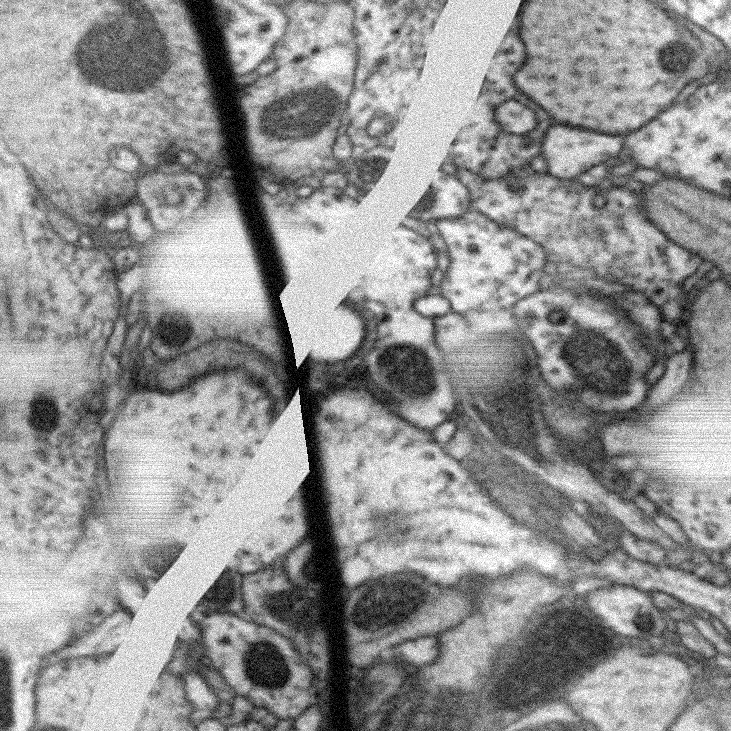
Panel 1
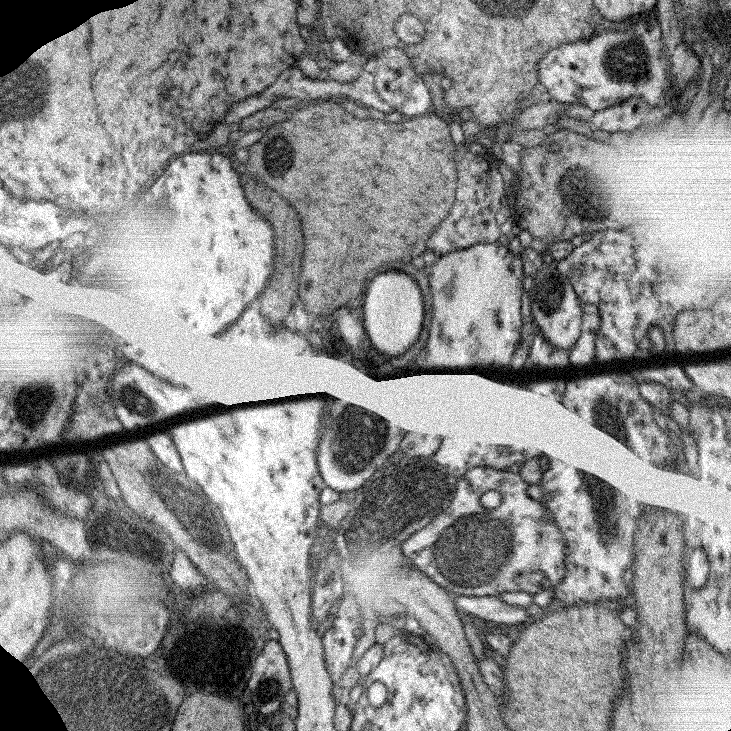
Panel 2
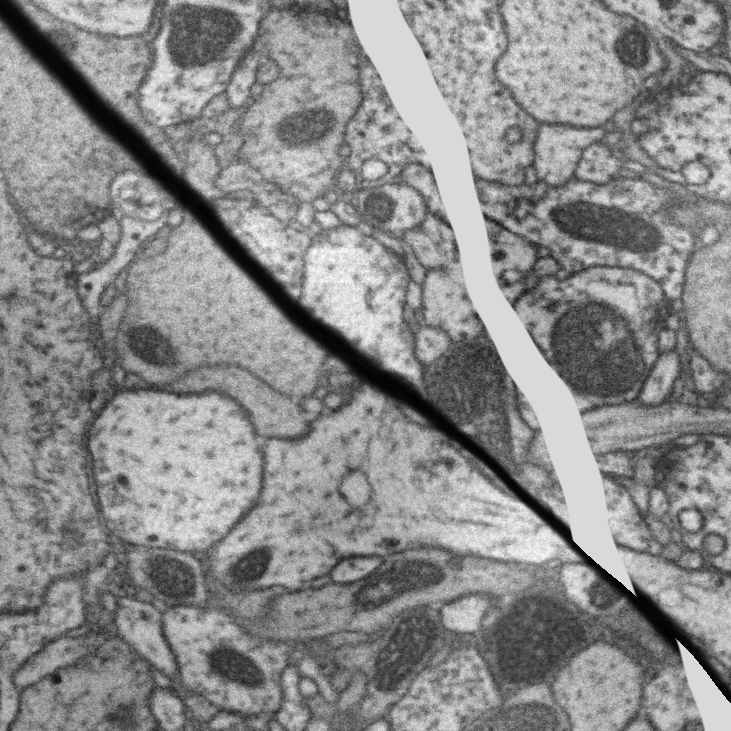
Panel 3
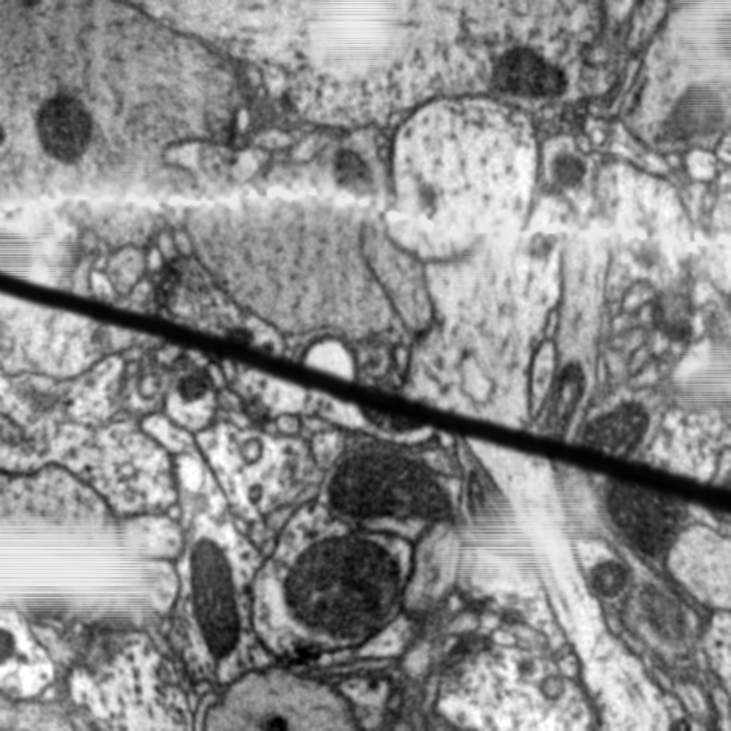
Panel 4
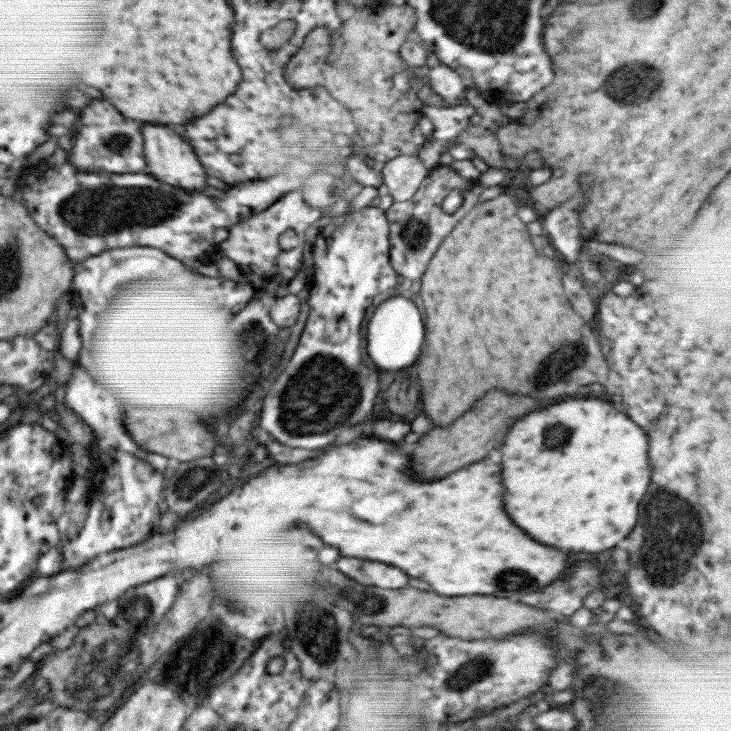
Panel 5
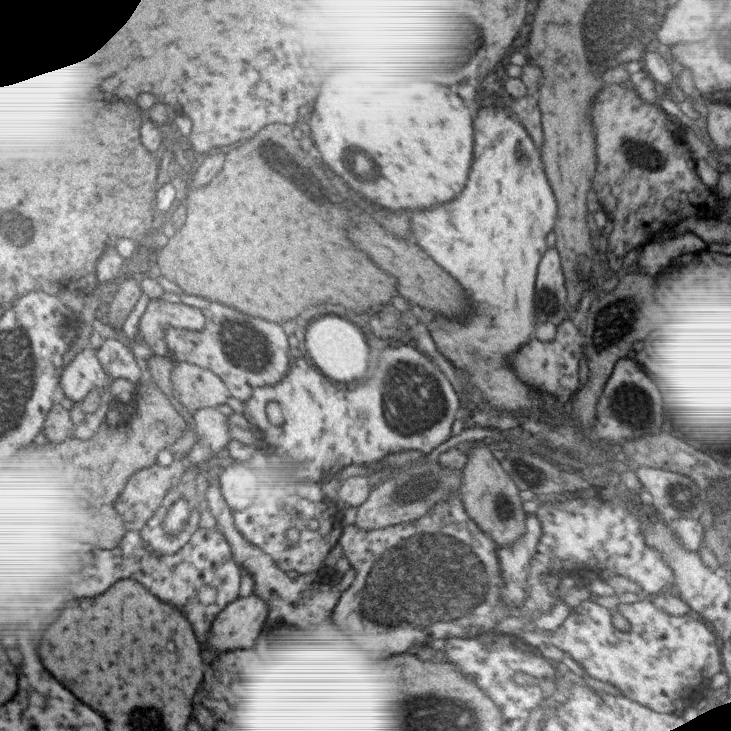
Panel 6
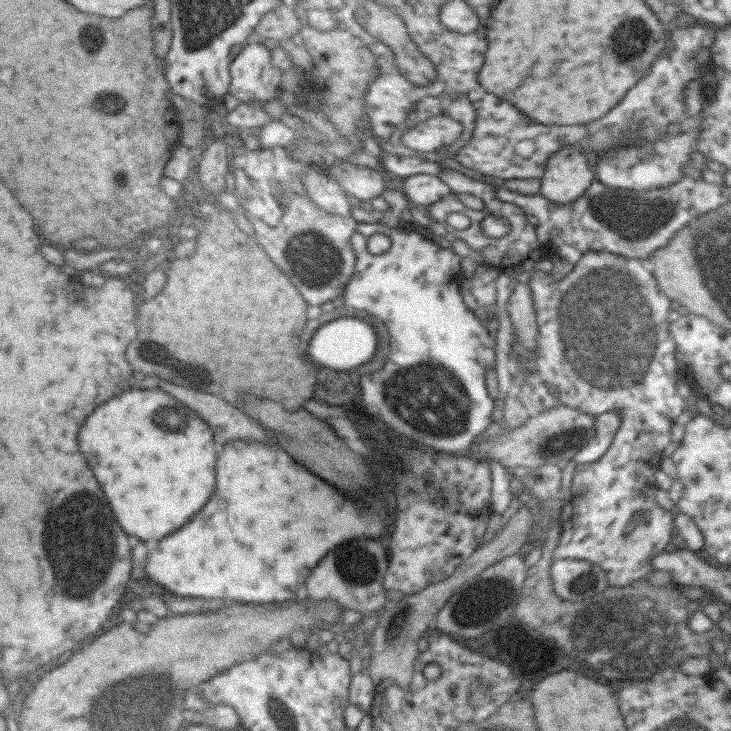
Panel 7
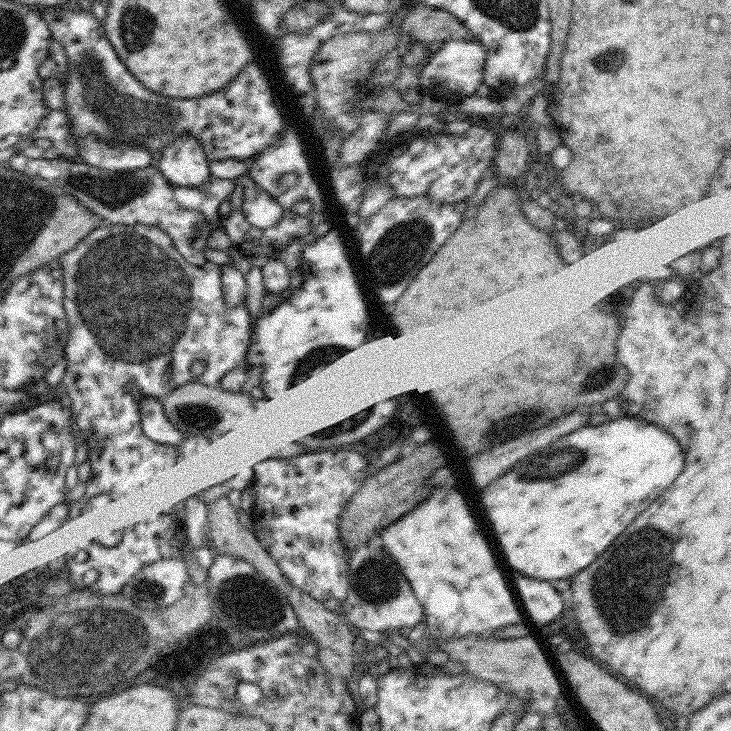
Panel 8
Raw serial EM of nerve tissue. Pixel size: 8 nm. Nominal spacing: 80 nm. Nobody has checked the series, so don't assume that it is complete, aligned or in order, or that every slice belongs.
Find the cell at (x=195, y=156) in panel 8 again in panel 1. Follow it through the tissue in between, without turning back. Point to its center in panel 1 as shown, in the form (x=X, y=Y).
(x=570, y=152)

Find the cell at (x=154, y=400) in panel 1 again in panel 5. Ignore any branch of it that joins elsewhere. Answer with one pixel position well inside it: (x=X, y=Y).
(x=571, y=475)

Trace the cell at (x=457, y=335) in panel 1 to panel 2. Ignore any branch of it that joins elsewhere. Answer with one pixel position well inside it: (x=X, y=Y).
(x=424, y=441)

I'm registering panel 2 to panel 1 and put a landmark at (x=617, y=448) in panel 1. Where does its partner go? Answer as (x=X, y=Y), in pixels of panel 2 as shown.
(x=410, y=596)

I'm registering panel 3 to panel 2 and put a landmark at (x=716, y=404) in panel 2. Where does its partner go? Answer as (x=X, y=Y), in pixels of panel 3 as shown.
(x=621, y=118)

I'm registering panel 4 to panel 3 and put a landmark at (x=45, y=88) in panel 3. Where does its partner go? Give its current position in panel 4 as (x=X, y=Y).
(x=79, y=61)

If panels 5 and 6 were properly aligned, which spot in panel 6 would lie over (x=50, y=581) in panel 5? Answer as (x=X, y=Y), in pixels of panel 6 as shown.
(x=687, y=598)

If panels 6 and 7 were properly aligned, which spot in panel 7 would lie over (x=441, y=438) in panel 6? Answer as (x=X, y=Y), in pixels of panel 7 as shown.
(x=487, y=420)

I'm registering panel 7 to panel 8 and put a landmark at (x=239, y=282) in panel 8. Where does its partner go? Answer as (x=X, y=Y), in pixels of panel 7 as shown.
(x=515, y=292)

